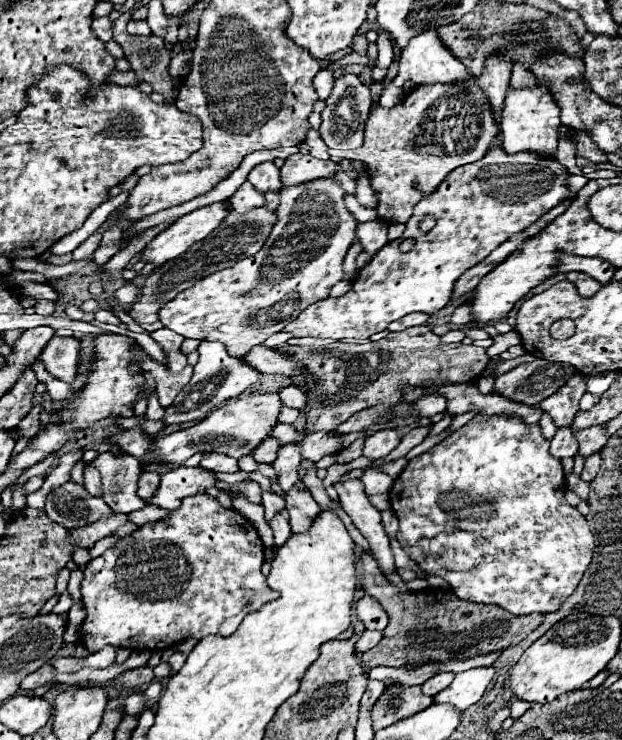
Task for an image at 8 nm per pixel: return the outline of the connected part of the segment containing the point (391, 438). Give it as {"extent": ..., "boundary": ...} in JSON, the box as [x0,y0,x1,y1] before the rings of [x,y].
{"extent":[364,430,400,460],"boundary":[[[380,430],[366,438],[364,456],[372,458],[372,460],[386,458],[398,444],[400,444],[400,434],[396,430]]]}

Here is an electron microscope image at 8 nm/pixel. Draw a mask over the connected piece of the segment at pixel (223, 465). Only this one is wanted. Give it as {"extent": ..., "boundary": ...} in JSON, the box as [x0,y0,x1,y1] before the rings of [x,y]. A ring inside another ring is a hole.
{"extent":[200,454,238,472],"boundary":[[[204,454],[200,466],[214,472],[238,472],[238,460],[222,454]]]}

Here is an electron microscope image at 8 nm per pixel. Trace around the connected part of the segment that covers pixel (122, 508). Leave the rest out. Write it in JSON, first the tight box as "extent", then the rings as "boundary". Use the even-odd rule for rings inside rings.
{"extent":[92,452,146,514],"boundary":[[[104,452],[92,464],[102,476],[102,498],[114,512],[130,514],[146,504],[136,494],[136,484],[142,474],[140,460],[130,454],[114,456]]]}

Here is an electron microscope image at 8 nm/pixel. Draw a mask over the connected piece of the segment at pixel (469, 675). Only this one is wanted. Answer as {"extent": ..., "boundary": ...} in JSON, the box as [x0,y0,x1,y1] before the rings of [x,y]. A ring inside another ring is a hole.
{"extent":[434,666,496,710],"boundary":[[[494,666],[472,668],[466,672],[460,672],[460,674],[456,674],[454,682],[446,690],[442,690],[440,694],[434,696],[434,702],[436,704],[446,702],[446,704],[456,706],[458,710],[466,710],[484,696],[494,674],[496,674]]]}

